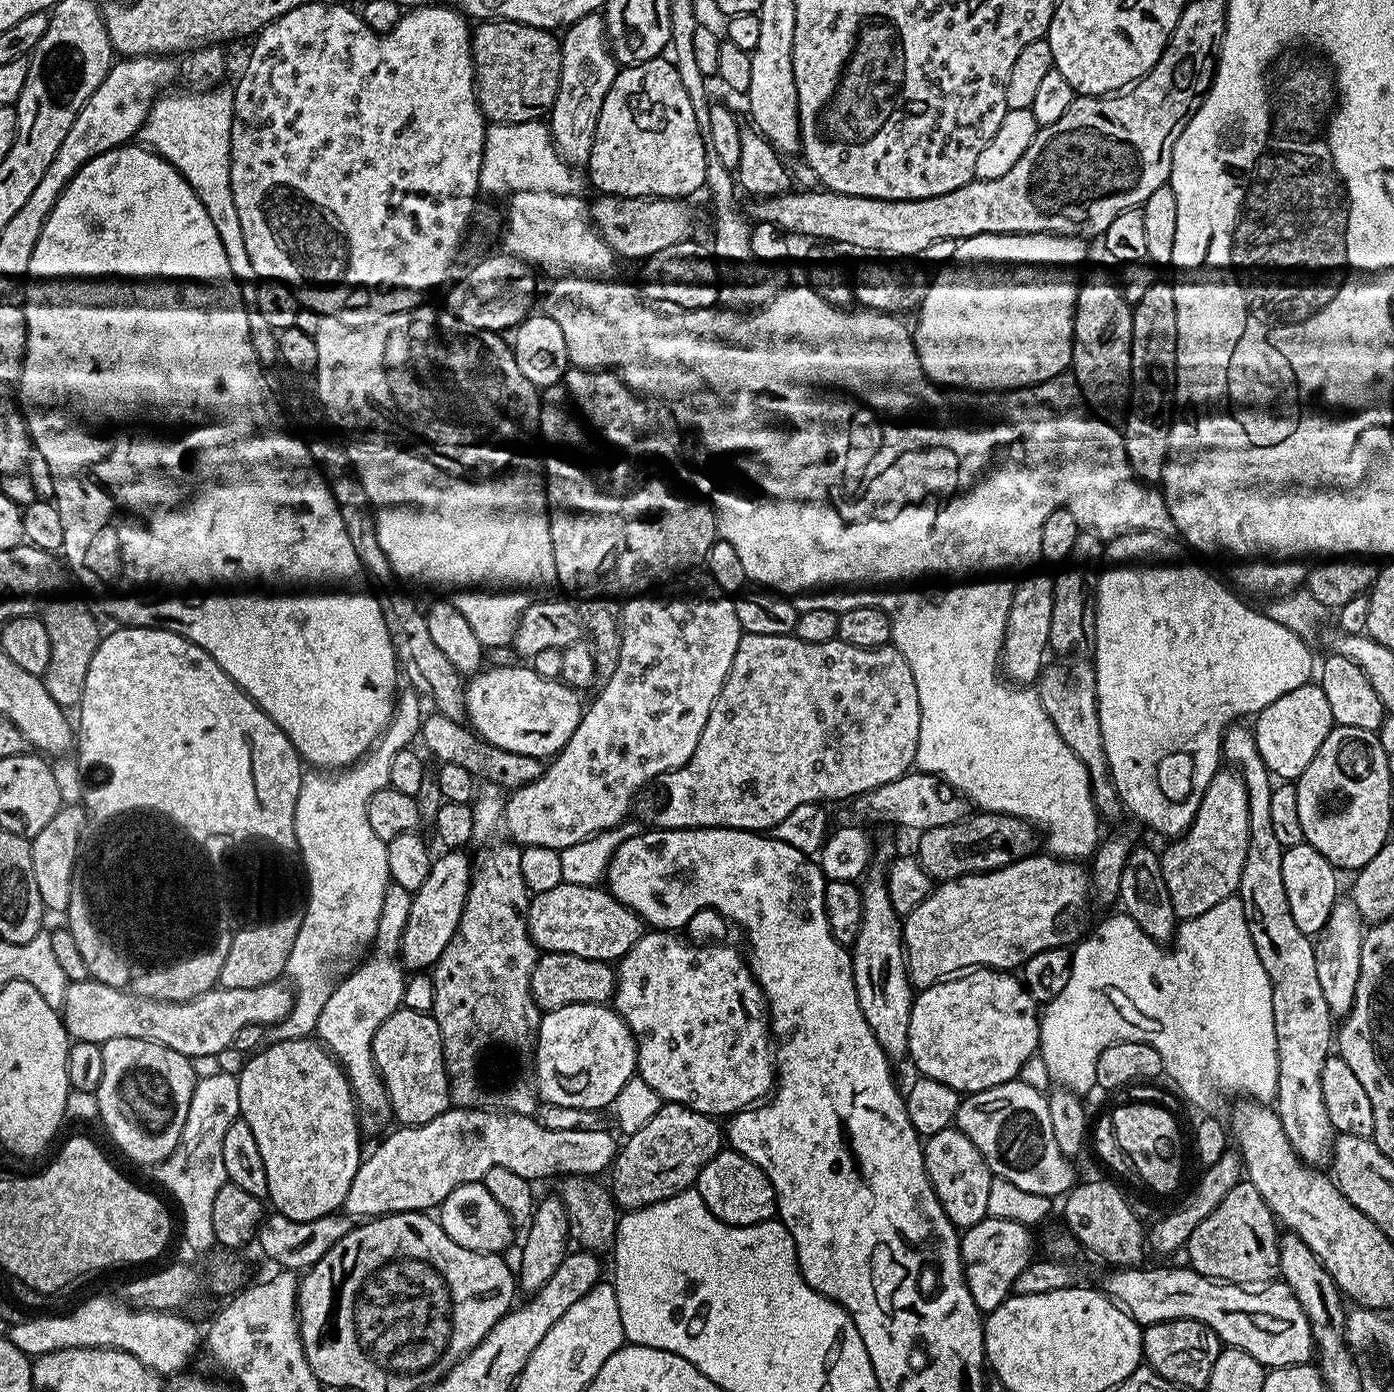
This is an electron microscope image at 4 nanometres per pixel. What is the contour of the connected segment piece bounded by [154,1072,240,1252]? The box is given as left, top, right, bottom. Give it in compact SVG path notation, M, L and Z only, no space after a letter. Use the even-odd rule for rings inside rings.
M219 1072L210 1078L197 1080L194 1096L190 1098L190 1111L186 1113L186 1126L182 1126L182 1138L178 1138L174 1154L170 1154L170 1158L166 1158L154 1168L157 1182L180 1203L180 1212L184 1215L184 1240L196 1252L204 1252L216 1244L213 1225L214 1197L218 1195L218 1190L222 1190L222 1186L228 1183L226 1162L222 1162L222 1138L226 1138L226 1130L230 1130L239 1114L237 1077Z

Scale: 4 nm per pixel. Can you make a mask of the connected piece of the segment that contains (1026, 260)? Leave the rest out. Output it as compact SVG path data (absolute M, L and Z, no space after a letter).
M1049 232L1038 234L978 234L955 245L956 261L949 268L944 268L936 276L933 284L924 290L924 299L918 309L920 317L914 324L916 353L922 362L922 370L932 383L949 390L975 390L977 392L1011 392L1013 388L1029 388L1031 384L1041 384L1058 374L1069 371L1072 366L1072 335L1074 334L1074 317L1076 317L1076 299L1080 284L1076 280L1076 267L1088 256L1087 239L1079 236L1059 236Z

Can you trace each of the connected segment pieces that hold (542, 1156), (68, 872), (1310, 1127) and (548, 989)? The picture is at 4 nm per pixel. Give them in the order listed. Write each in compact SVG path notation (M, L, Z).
M449 1107L447 1112L438 1114L425 1124L413 1124L411 1126L400 1126L395 1129L372 1153L365 1155L361 1159L358 1170L354 1174L354 1182L344 1199L343 1211L353 1218L375 1218L377 1216L386 1216L389 1212L424 1212L425 1210L439 1209L440 1203L450 1195L458 1186L463 1184L474 1184L483 1181L486 1170L491 1170L493 1166L506 1166L506 1170L514 1170L514 1174L522 1174L529 1182L537 1182L543 1176L556 1176L555 1178L596 1178L601 1174L607 1173L611 1169L612 1161L616 1158L618 1151L618 1140L615 1140L610 1133L604 1132L603 1127L594 1130L550 1130L541 1126L539 1119L535 1115L523 1116L517 1112L497 1112L487 1108L457 1108Z
M66 804L37 836L31 837L34 882L38 882L38 894L42 894L42 902L49 913L63 914L66 906L70 906L70 890L76 876L76 857L80 855L85 819L86 812L80 804Z
M1237 722L1224 731L1222 756L1228 760L1233 769L1244 779L1248 788L1250 802L1250 842L1246 854L1246 866L1242 868L1242 878L1238 895L1242 902L1242 910L1246 910L1246 922L1250 926L1250 942L1254 942L1254 950L1258 950L1258 958L1262 958L1262 966L1272 983L1272 1001L1274 1002L1274 1034L1278 1050L1278 1082L1276 1083L1276 1099L1274 1107L1280 1115L1282 1128L1286 1130L1286 1138L1290 1138L1290 1146L1306 1164L1324 1166L1332 1159L1334 1129L1326 1114L1326 1102L1322 1102L1322 1066L1334 1048L1334 1017L1330 1006L1326 1006L1326 997L1322 995L1322 985L1318 983L1318 962L1316 961L1316 945L1313 937L1302 934L1294 918L1290 914L1290 902L1286 898L1286 885L1282 882L1282 858L1284 847L1278 842L1274 830L1270 827L1270 798L1274 787L1273 777L1268 767L1262 762L1262 754L1258 754L1256 733L1251 727L1243 728Z
M546 952L536 957L536 965L530 974L530 990L541 1013L553 1012L562 1006L575 1004L608 1004L613 999L616 990L616 969L607 960L578 958L578 954L565 952Z

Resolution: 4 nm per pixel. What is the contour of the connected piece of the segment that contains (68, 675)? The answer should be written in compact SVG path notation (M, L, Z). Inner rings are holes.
M49 599L45 603L45 610L40 617L46 626L46 632L50 639L50 663L42 677L50 698L58 702L60 707L77 707L80 703L82 690L85 689L86 671L90 668L90 661L94 656L94 650L100 644L102 631L96 626L96 620L87 606L78 600Z

